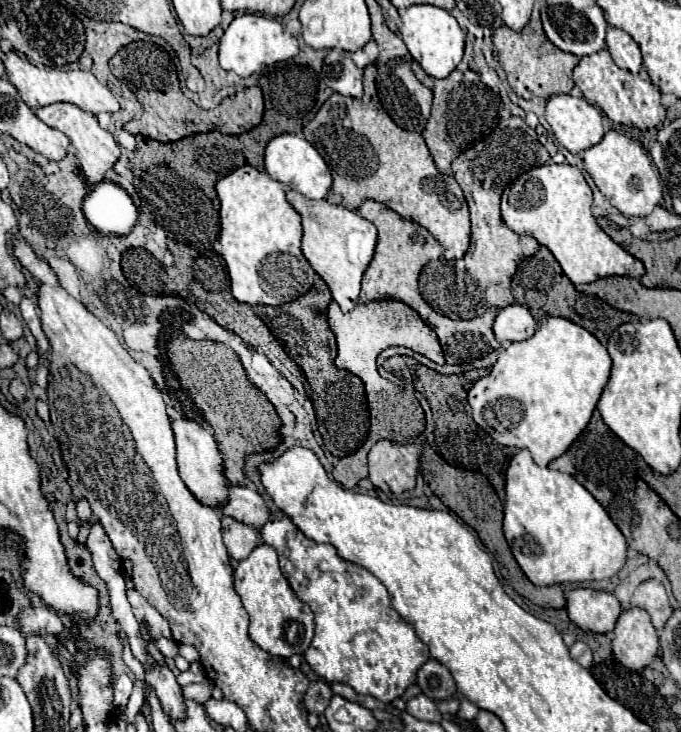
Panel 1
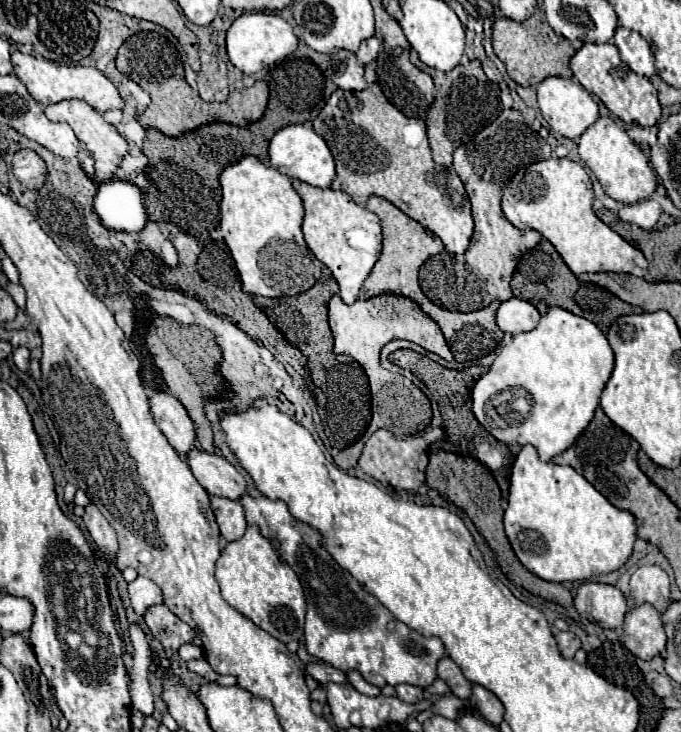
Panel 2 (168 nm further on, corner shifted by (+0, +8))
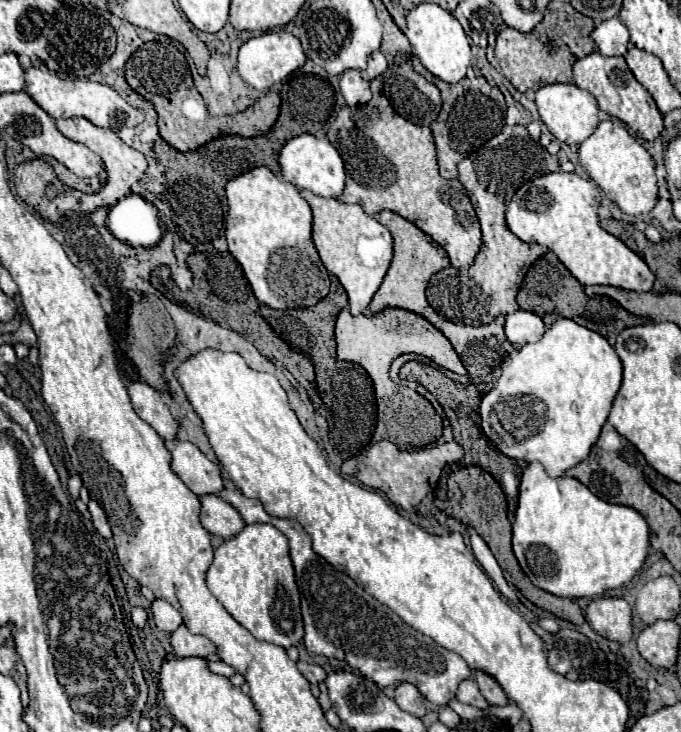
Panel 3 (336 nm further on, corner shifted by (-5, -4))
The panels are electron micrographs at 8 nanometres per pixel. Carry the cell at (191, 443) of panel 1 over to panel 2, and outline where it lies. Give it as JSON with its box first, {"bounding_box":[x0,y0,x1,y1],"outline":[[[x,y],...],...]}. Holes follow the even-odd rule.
{"bounding_box":[149,390,195,458],"outline":[[[157,390],[149,396],[149,412],[159,426],[159,430],[165,434],[169,444],[177,450],[181,458],[187,458],[187,452],[195,448],[195,424],[187,416],[187,410],[181,402],[177,402],[169,392]]]}

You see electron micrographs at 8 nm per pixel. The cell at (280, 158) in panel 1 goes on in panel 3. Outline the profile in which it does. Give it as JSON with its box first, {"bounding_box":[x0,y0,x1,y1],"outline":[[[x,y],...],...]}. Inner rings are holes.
{"bounding_box":[280,134,344,198],"outline":[[[300,134],[292,140],[288,140],[280,152],[280,168],[282,176],[286,182],[294,184],[296,188],[306,188],[322,198],[338,198],[344,190],[344,162],[336,148],[328,142],[324,136],[315,136],[314,134]]]}

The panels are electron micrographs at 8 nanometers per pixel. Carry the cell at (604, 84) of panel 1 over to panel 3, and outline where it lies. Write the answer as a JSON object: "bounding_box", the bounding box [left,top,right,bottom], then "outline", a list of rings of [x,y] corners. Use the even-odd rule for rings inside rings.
{"bounding_box":[574,52,664,142],"outline":[[[592,52],[590,56],[586,56],[582,60],[576,60],[576,64],[574,64],[574,82],[576,82],[578,88],[588,90],[596,98],[600,110],[604,110],[612,118],[618,118],[620,122],[624,122],[638,138],[652,142],[664,130],[662,112],[658,110],[650,92],[644,90],[638,84],[638,80],[630,72],[630,68],[626,66],[622,56],[606,58],[600,52]]]}

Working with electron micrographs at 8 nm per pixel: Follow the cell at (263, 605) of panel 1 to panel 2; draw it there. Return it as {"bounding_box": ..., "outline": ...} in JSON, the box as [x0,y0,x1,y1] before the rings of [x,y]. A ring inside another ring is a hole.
{"bounding_box":[215,526,305,642],"outline":[[[247,526],[239,540],[229,542],[215,562],[215,578],[221,588],[221,596],[229,606],[249,618],[253,624],[269,632],[281,642],[301,640],[305,624],[305,598],[299,578],[293,568],[277,556],[271,542],[259,532],[259,526]]]}

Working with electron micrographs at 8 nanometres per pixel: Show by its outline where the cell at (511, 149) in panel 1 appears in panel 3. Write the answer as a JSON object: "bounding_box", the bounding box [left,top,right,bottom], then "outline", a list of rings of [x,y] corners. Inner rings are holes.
{"bounding_box":[428,125,558,326],"outline":[[[505,125],[502,132],[496,134],[492,140],[488,140],[488,144],[484,144],[476,154],[464,158],[458,164],[458,180],[466,188],[468,198],[480,220],[482,246],[474,264],[470,266],[470,278],[476,282],[480,290],[470,294],[466,284],[456,284],[456,280],[448,280],[448,268],[440,270],[428,282],[432,284],[432,308],[438,316],[454,324],[460,324],[464,320],[464,324],[482,326],[490,324],[500,314],[512,314],[520,310],[520,306],[516,304],[516,294],[520,290],[524,274],[538,258],[548,252],[548,249],[537,243],[522,242],[510,230],[506,232],[506,202],[514,196],[514,190],[522,186],[526,180],[534,180],[548,172],[556,172],[558,168],[558,158],[552,160],[546,148],[534,142],[524,126],[508,125]]]}

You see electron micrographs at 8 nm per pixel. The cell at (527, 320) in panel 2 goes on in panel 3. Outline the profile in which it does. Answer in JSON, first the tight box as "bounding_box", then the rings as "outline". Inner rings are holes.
{"bounding_box":[504,310,544,346],"outline":[[[518,310],[518,312],[506,316],[504,332],[506,332],[506,338],[512,344],[524,346],[528,342],[538,342],[542,338],[542,334],[544,334],[544,322],[534,312]]]}

